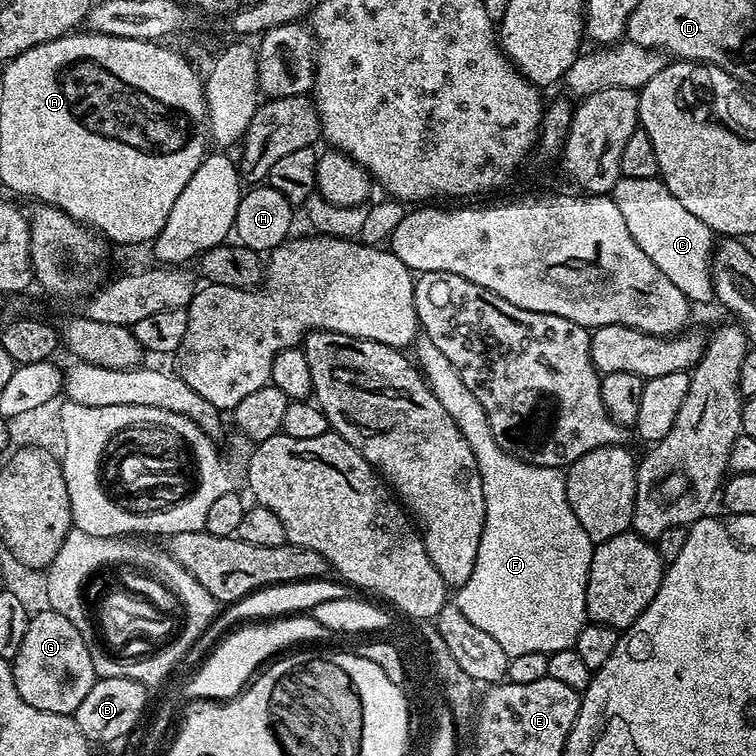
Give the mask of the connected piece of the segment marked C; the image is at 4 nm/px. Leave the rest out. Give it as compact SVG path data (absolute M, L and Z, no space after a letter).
M621 176L620 181L612 187L610 195L618 206L618 210L622 210L622 218L626 222L626 227L629 228L630 235L634 237L634 242L638 242L638 246L642 246L646 258L650 258L650 262L654 262L654 266L658 266L658 270L662 270L662 274L666 274L666 278L670 278L670 282L674 282L674 286L678 286L678 290L682 290L682 294L686 294L686 298L691 300L693 305L713 303L714 234L710 230L710 226L706 226L706 222L694 218L694 214L690 214L690 210L686 210L686 206L682 206L682 202L678 202L678 198L674 198L674 194L670 194L670 190L659 178Z

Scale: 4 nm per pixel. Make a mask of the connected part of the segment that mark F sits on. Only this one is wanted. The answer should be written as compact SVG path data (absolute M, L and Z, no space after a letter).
M423 334L417 335L415 348L415 363L424 373L434 398L442 402L446 414L450 414L458 430L462 430L462 438L470 442L470 450L474 450L474 458L478 458L478 470L482 474L482 494L486 502L482 542L478 546L474 574L466 578L463 586L455 589L454 603L470 622L500 642L508 657L539 652L551 654L575 648L578 634L582 634L588 620L586 582L590 574L594 542L590 534L582 530L582 522L578 522L574 510L570 510L570 502L566 498L565 473L559 468L528 464L502 450L494 438L494 430L490 430L482 402L470 394L466 382L462 382L462 374L454 370L454 362L450 362L450 358L446 358L446 354L442 354L442 350L438 350L438 346L434 346L434 342L430 342L430 338Z

